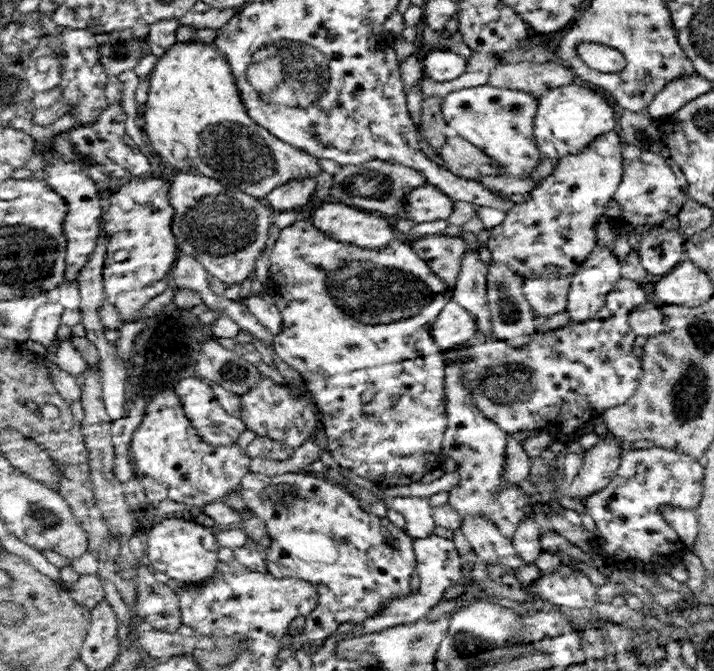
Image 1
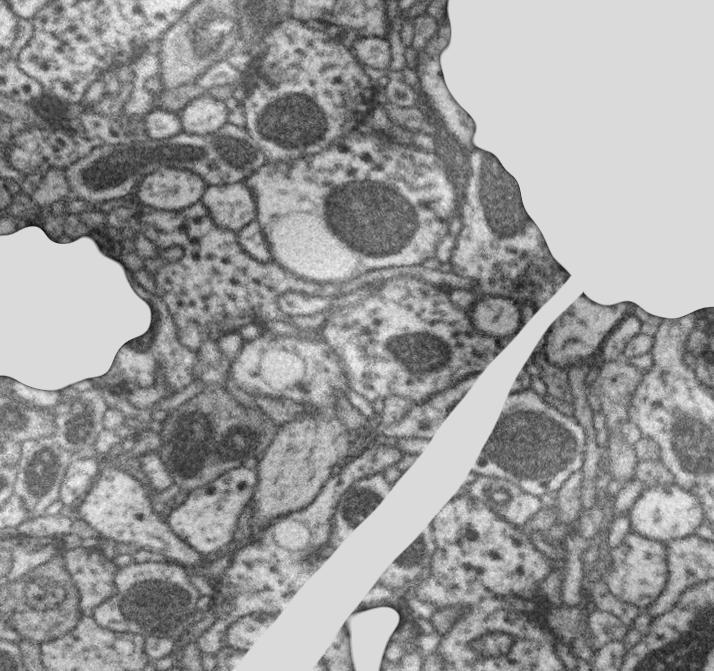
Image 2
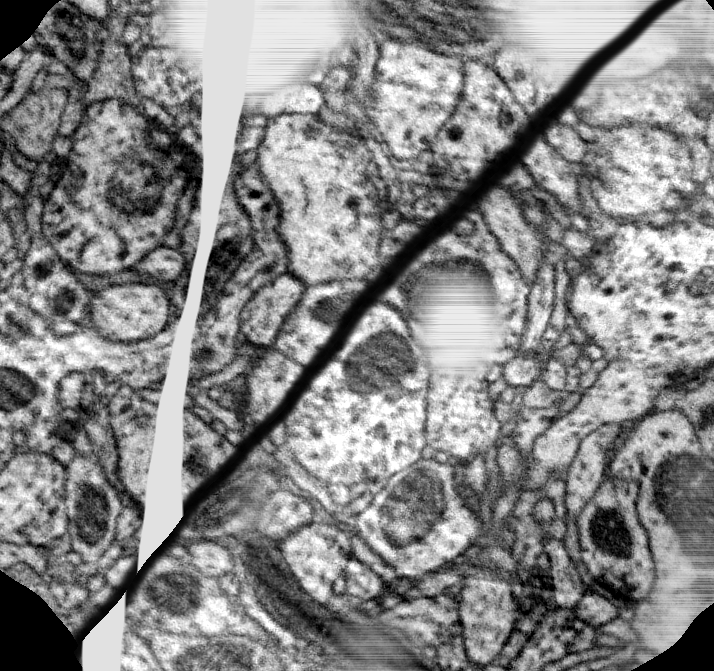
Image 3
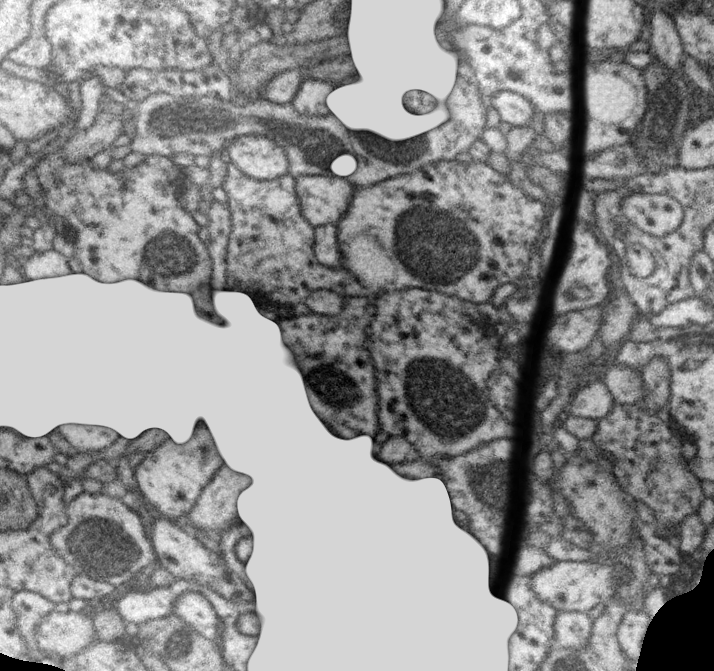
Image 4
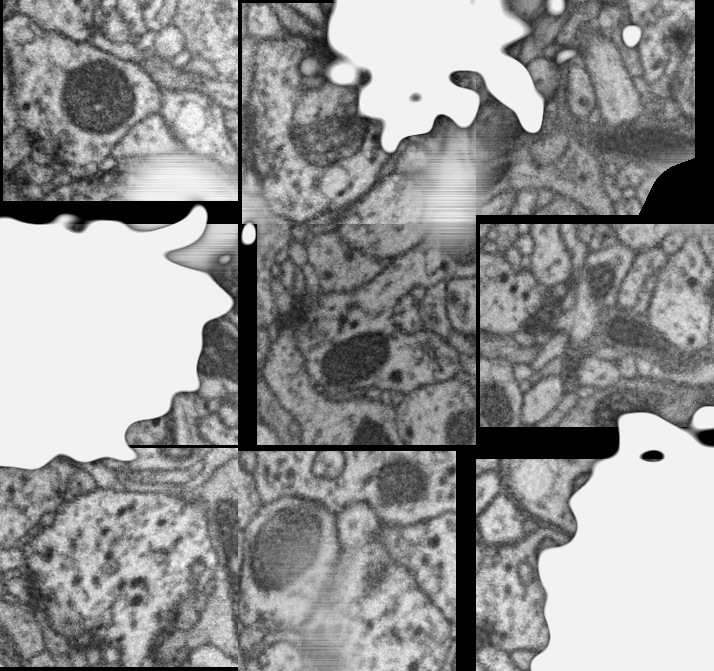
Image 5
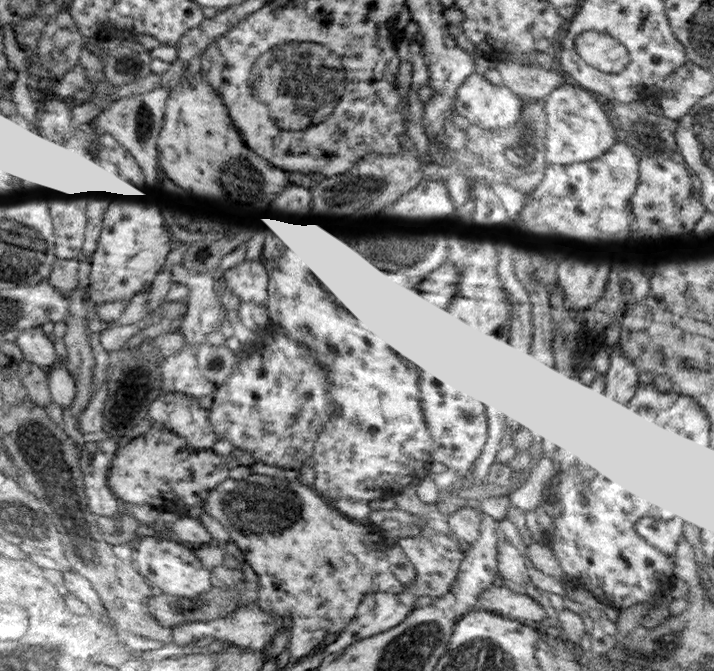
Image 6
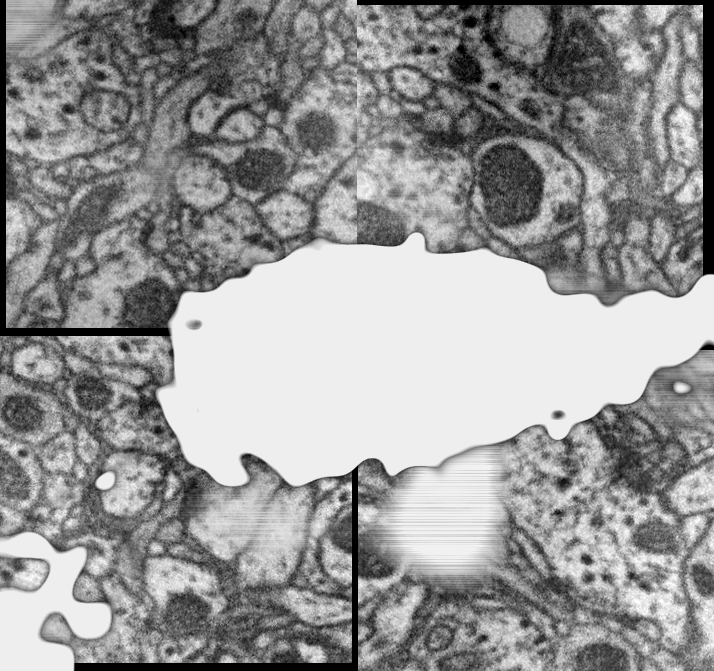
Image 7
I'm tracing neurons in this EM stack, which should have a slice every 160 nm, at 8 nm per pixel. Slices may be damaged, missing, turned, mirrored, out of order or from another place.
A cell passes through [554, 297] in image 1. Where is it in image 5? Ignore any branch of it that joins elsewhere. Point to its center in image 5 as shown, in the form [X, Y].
[153, 135]

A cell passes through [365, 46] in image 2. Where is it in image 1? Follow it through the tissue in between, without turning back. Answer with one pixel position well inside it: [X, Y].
[500, 121]

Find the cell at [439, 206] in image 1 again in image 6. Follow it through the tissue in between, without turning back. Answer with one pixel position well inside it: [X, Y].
[428, 203]

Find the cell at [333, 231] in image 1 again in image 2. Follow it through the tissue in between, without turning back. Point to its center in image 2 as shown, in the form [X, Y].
[233, 206]

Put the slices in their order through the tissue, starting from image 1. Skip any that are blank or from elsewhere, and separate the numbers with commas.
1, 6, 5, 3, 7, 4, 2

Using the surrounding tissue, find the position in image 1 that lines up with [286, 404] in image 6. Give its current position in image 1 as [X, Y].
[296, 405]

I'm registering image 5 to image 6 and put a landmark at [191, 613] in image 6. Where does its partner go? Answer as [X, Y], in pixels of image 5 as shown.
[560, 88]

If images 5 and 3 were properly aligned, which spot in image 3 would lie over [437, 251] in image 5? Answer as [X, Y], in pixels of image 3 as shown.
[132, 352]

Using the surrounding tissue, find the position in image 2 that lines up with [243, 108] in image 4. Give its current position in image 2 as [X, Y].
[144, 144]

